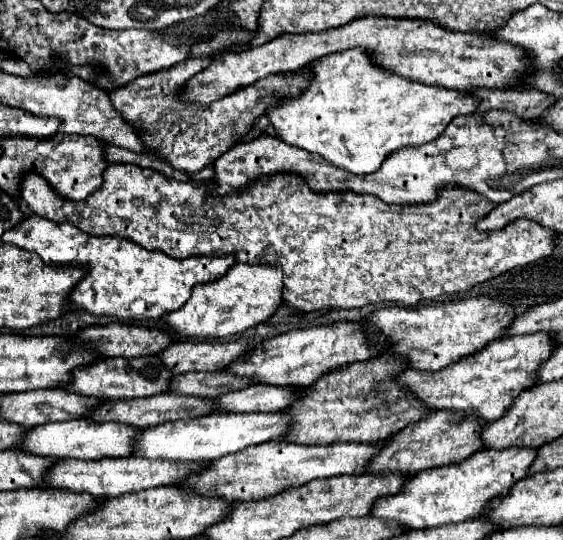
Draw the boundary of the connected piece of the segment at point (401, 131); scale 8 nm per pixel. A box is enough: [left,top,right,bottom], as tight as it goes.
[264,49,476,175]

